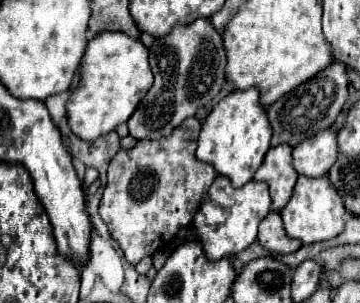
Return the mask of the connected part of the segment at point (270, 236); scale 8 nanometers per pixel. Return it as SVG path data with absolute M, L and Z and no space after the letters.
M270 211L262 221L260 221L260 229L258 229L258 243L270 251L270 253L294 253L302 247L302 243L298 243L298 239L290 239L282 227L282 219L280 213Z

